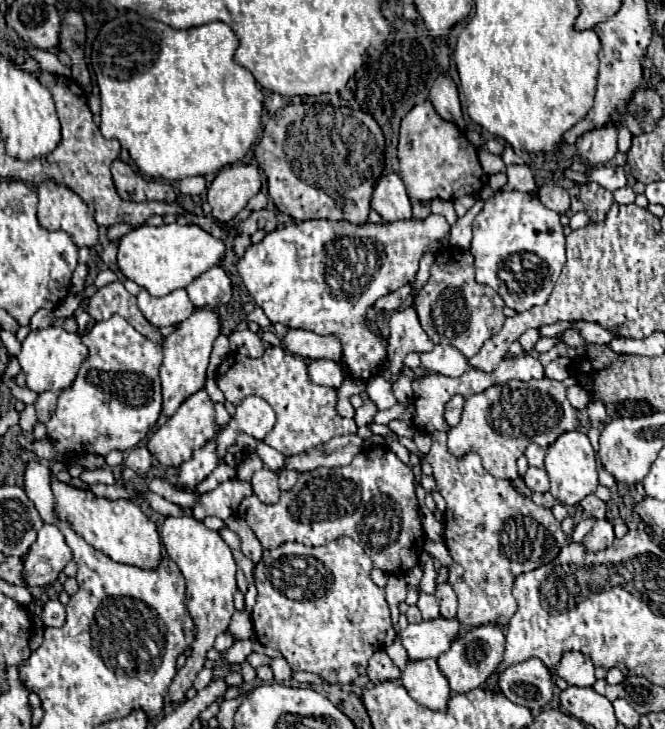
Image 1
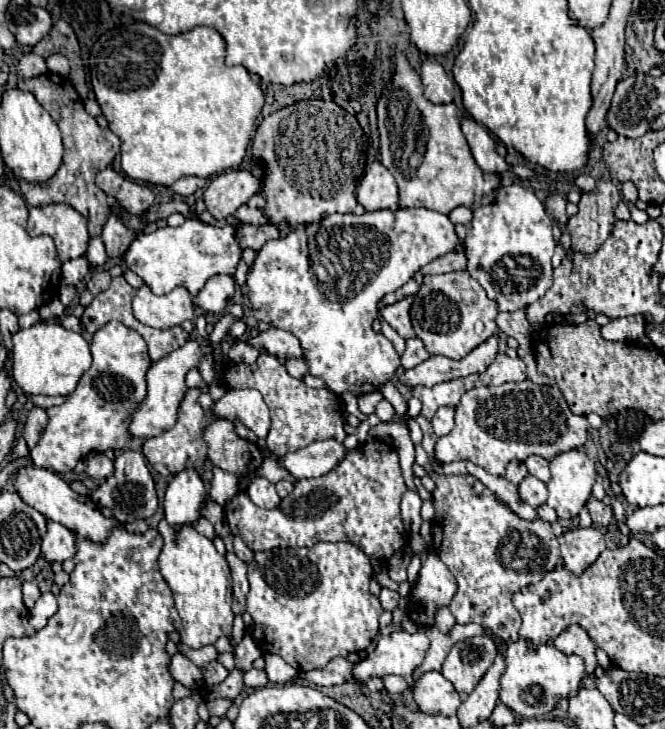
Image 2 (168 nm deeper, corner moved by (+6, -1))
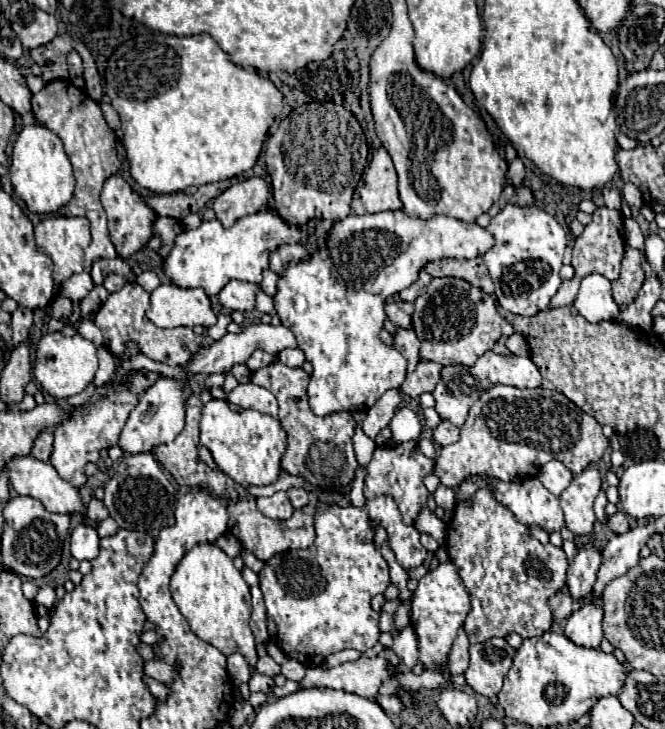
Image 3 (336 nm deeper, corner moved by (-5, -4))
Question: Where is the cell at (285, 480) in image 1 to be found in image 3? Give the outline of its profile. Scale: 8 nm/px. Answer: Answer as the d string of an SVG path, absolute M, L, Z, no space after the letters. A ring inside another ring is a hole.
M289 489L287 497L289 497L289 501L293 503L295 509L301 509L303 505L311 503L311 495L305 489Z

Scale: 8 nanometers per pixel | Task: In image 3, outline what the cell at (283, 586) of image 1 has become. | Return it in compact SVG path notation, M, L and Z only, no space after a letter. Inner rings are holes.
M375 497L369 499L363 509L357 507L337 507L329 503L317 505L315 513L316 538L311 549L305 551L285 551L273 555L259 573L259 585L265 595L267 619L277 625L277 645L281 651L299 661L305 667L323 667L325 659L337 651L347 647L357 651L367 651L379 641L379 611L371 607L371 599L377 593L383 593L389 585L389 567L381 557L379 549L373 543L371 527L373 523L381 523L387 529L389 545L395 553L398 563L406 572L423 565L427 557L427 549L419 543L419 533L415 527L407 527L401 521L401 513L391 497Z

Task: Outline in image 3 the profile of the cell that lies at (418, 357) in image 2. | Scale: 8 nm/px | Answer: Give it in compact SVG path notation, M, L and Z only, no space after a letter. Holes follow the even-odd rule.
M397 329L397 335L395 335L395 343L393 343L405 357L407 357L407 371L415 371L415 367L421 363L419 361L419 339L415 337L413 331L407 331L407 329Z

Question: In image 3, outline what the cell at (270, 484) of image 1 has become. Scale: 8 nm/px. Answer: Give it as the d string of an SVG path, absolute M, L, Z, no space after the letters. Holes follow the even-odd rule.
M277 491L271 497L259 497L257 507L263 515L271 519L289 519L293 515L293 505L285 491Z

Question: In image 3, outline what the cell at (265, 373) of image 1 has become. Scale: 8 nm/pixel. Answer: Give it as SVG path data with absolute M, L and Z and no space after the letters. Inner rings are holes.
M281 361L255 371L251 383L269 389L279 401L279 421L287 435L287 449L281 459L281 467L287 473L299 473L313 485L333 485L339 491L349 491L349 481L357 469L357 459L353 453L353 417L349 411L329 413L327 417L317 417L311 413L307 385L309 375L303 369L289 369Z

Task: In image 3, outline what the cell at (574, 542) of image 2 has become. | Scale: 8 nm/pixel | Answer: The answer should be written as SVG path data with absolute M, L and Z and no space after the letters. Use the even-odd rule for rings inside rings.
M595 545L577 547L577 555L569 559L567 567L567 589L575 599L585 597L593 589L601 563L603 563L601 549L597 549Z

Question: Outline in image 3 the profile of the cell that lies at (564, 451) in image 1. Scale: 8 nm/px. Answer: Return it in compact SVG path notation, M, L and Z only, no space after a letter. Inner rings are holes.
M591 465L573 475L571 485L561 493L561 509L565 513L565 525L575 535L587 535L593 531L595 513L593 501L603 485L603 475Z

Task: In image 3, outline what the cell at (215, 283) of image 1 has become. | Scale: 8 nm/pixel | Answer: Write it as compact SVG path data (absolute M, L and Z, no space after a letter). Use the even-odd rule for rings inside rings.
M233 279L219 291L217 297L225 309L251 311L255 307L255 293L257 293L255 283L245 283L245 281Z

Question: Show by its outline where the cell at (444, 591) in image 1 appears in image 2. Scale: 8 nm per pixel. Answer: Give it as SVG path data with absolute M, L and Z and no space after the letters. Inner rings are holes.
M440 608L438 614L436 614L436 622L434 622L434 626L436 626L442 634L448 634L448 632L452 630L454 624L456 624L456 620L454 620L454 616L450 614L450 610L448 610L448 608Z

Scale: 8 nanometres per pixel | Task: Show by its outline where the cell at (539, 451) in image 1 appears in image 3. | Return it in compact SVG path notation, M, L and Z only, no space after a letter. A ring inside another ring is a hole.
M549 461L547 465L543 465L537 473L537 479L553 493L553 495L561 495L561 491L571 483L573 473L561 463L561 461Z

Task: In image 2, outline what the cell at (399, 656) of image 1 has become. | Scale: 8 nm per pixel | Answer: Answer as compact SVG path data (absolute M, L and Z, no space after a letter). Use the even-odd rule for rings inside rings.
M388 676L388 678L384 678L384 688L388 694L400 694L408 688L408 684L400 676Z

